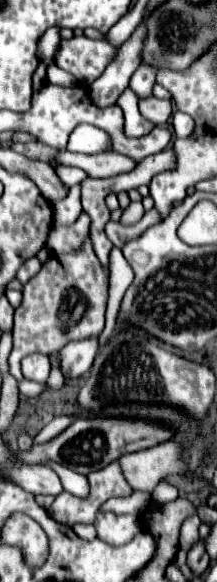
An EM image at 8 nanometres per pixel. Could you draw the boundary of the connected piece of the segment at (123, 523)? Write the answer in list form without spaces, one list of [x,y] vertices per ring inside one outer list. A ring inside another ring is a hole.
[[[105,512],[105,514],[97,514],[95,528],[97,528],[97,536],[101,540],[121,546],[139,532],[139,518],[133,514],[117,516],[117,514]]]

